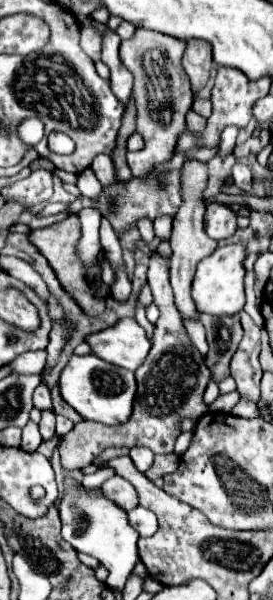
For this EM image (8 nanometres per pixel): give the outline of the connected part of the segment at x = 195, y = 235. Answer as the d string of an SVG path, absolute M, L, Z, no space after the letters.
M186 159L182 165L182 177L180 177L180 193L182 193L182 205L174 217L174 231L170 237L170 245L172 245L172 257L170 257L170 283L174 289L174 297L176 297L176 307L182 313L182 319L192 319L198 315L196 305L190 297L190 285L196 273L196 265L200 259L208 257L214 249L216 249L216 241L210 239L204 233L204 189L206 189L206 179L208 179L208 171L206 171L206 163L198 161L198 159Z

